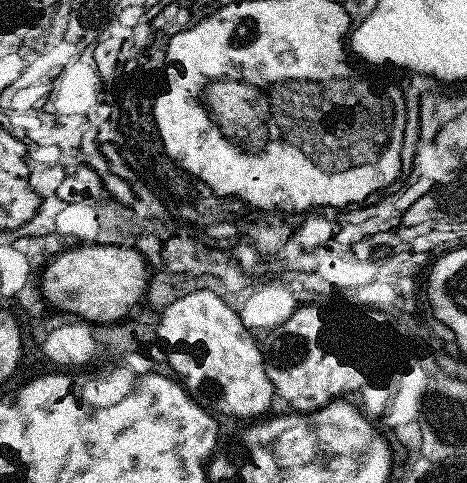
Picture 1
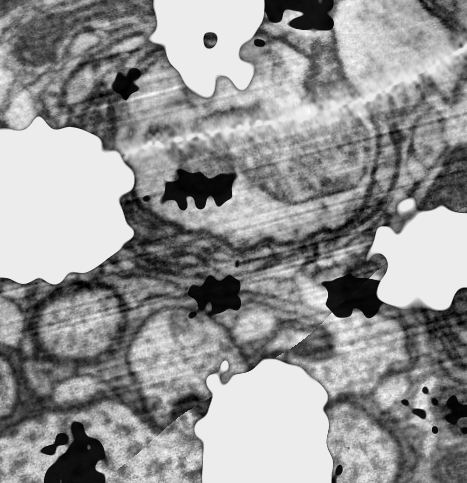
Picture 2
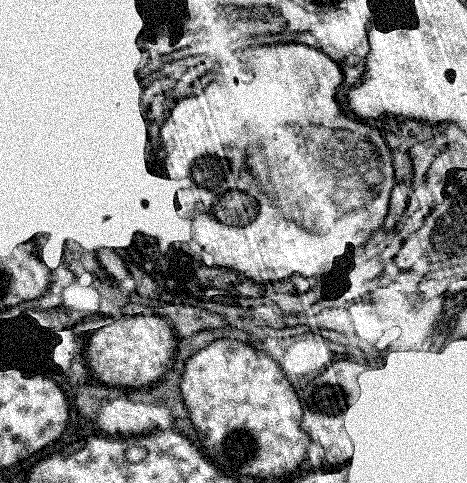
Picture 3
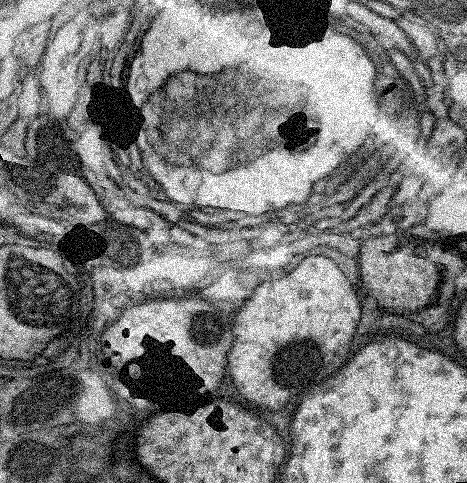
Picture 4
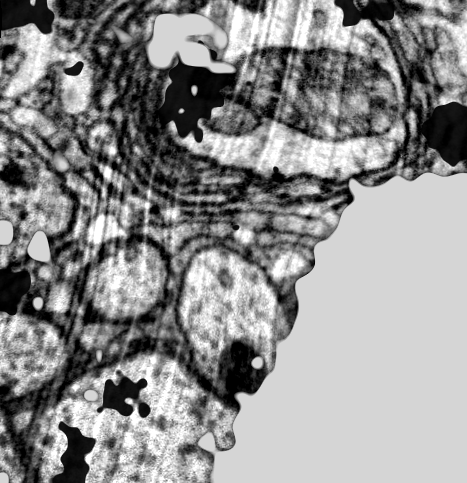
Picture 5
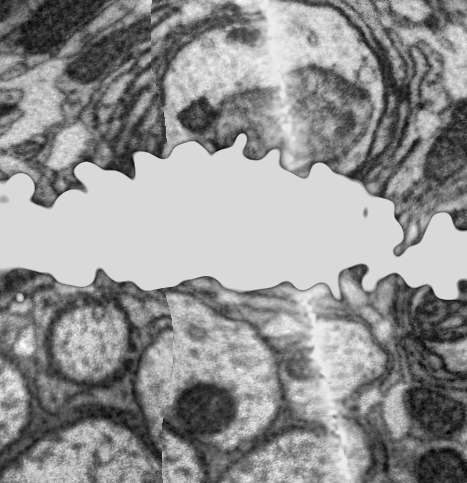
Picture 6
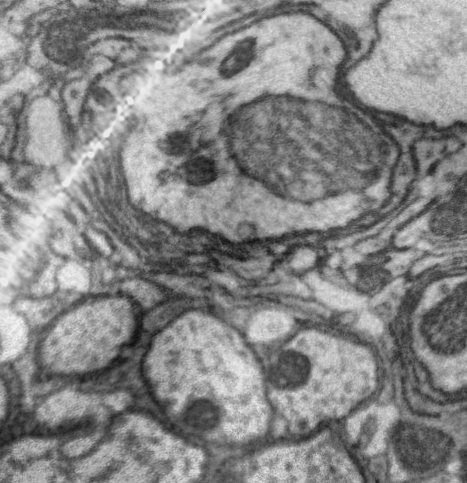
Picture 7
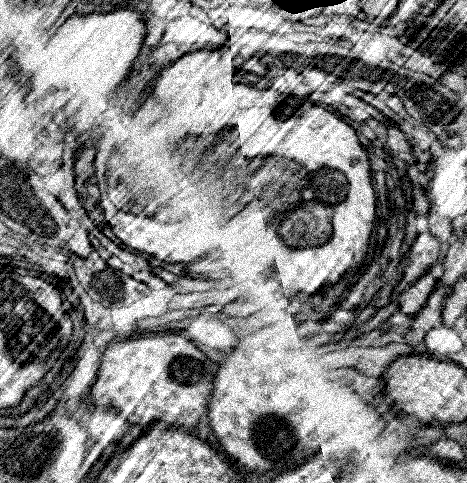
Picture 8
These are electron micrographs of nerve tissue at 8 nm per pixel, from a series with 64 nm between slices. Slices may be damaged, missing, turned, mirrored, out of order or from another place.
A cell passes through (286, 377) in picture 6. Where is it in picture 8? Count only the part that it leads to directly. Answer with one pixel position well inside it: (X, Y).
(162, 379)

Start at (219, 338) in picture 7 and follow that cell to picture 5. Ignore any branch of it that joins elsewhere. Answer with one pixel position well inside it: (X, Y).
(238, 331)

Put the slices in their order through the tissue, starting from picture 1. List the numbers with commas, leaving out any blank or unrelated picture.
1, 7, 3, 2, 8, 5, 6, 4

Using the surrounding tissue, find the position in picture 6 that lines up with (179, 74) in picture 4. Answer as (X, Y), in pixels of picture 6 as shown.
(321, 72)

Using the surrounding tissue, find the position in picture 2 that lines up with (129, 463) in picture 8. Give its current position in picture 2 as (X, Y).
(372, 437)

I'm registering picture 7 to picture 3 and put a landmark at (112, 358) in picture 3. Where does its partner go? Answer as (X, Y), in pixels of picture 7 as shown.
(70, 349)

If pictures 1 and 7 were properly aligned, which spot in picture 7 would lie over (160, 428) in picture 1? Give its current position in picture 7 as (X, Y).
(136, 467)

